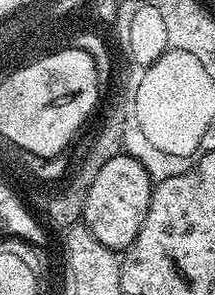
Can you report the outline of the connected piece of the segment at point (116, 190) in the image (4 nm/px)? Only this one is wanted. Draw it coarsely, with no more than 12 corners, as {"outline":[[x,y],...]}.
{"outline":[[133,154],[96,174],[82,217],[121,253],[148,214],[152,181]]}

